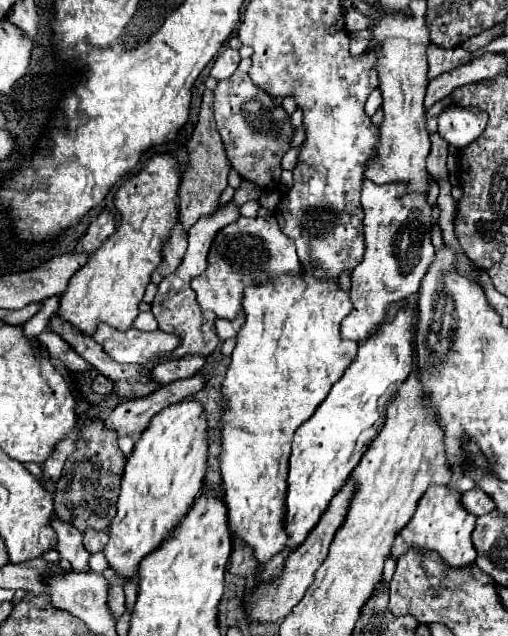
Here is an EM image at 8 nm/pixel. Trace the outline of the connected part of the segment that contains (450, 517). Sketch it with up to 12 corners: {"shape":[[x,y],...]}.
{"shape":[[430,486],[392,558],[438,552],[450,568],[476,562],[476,516],[460,492]]}

